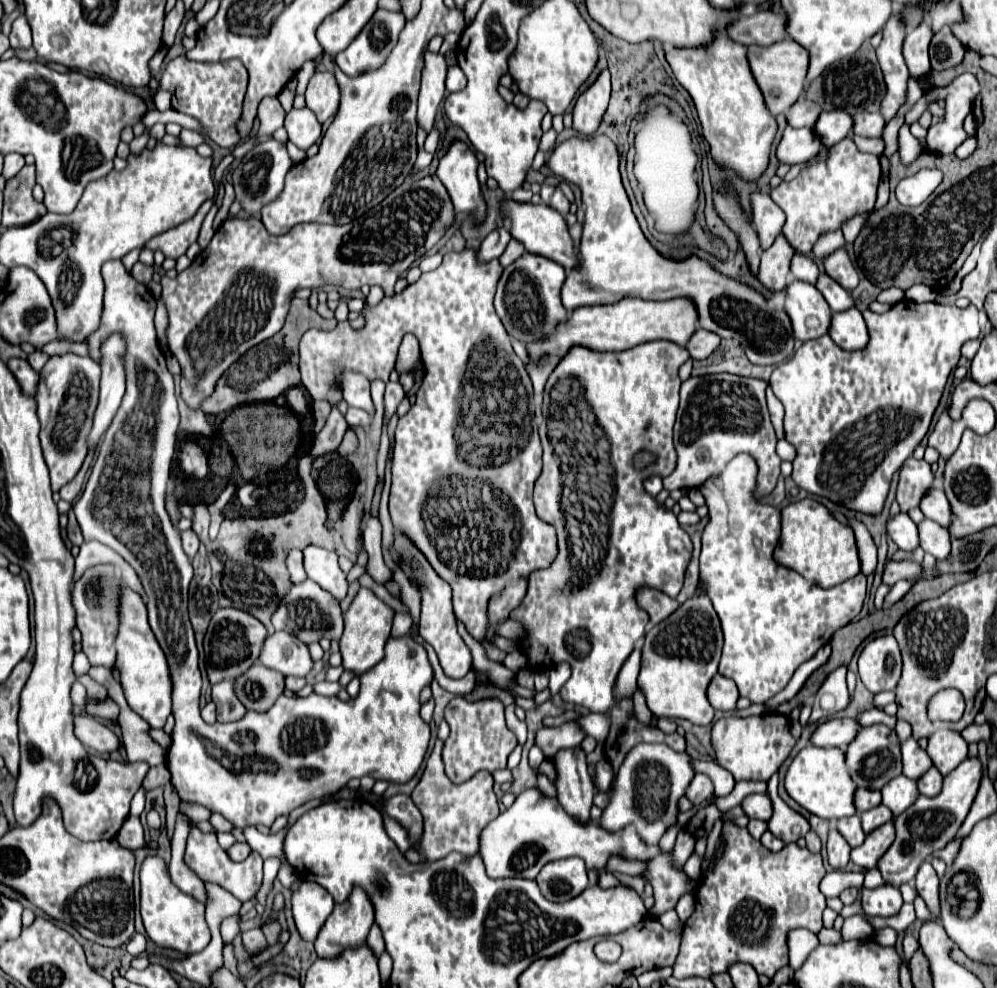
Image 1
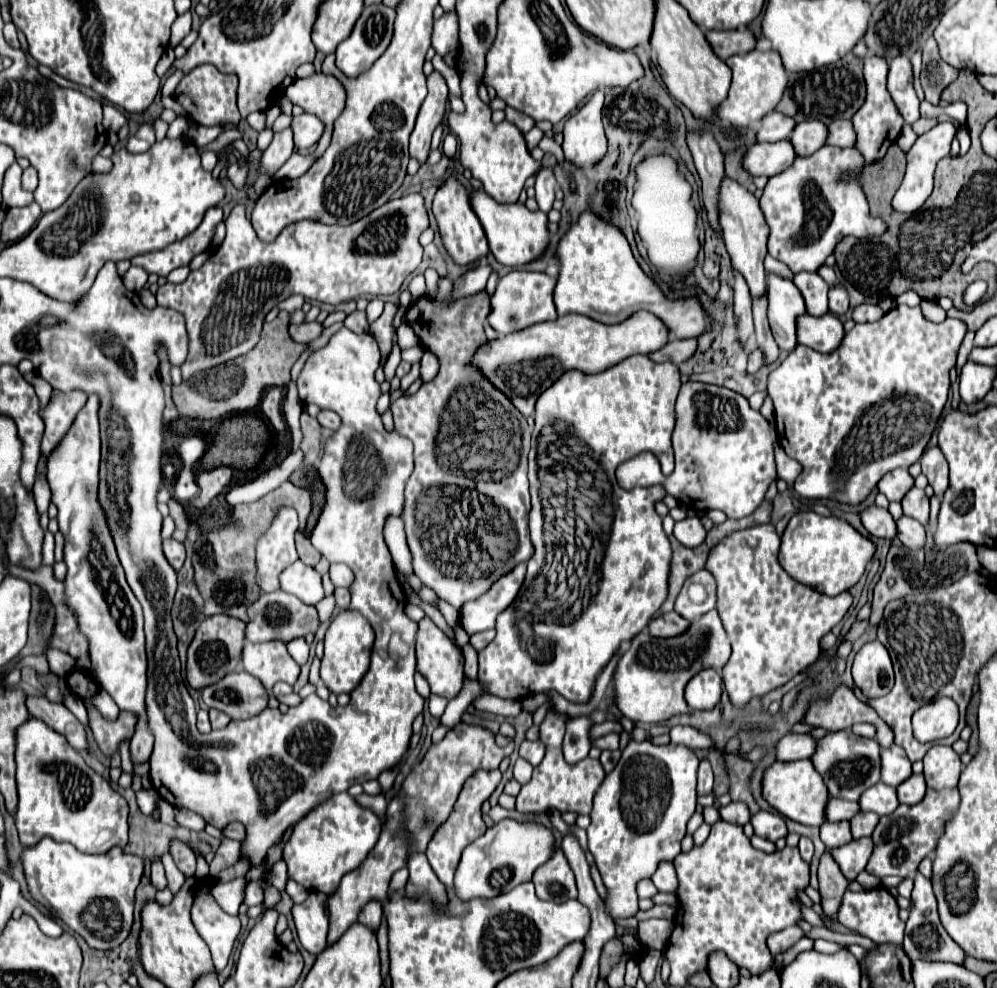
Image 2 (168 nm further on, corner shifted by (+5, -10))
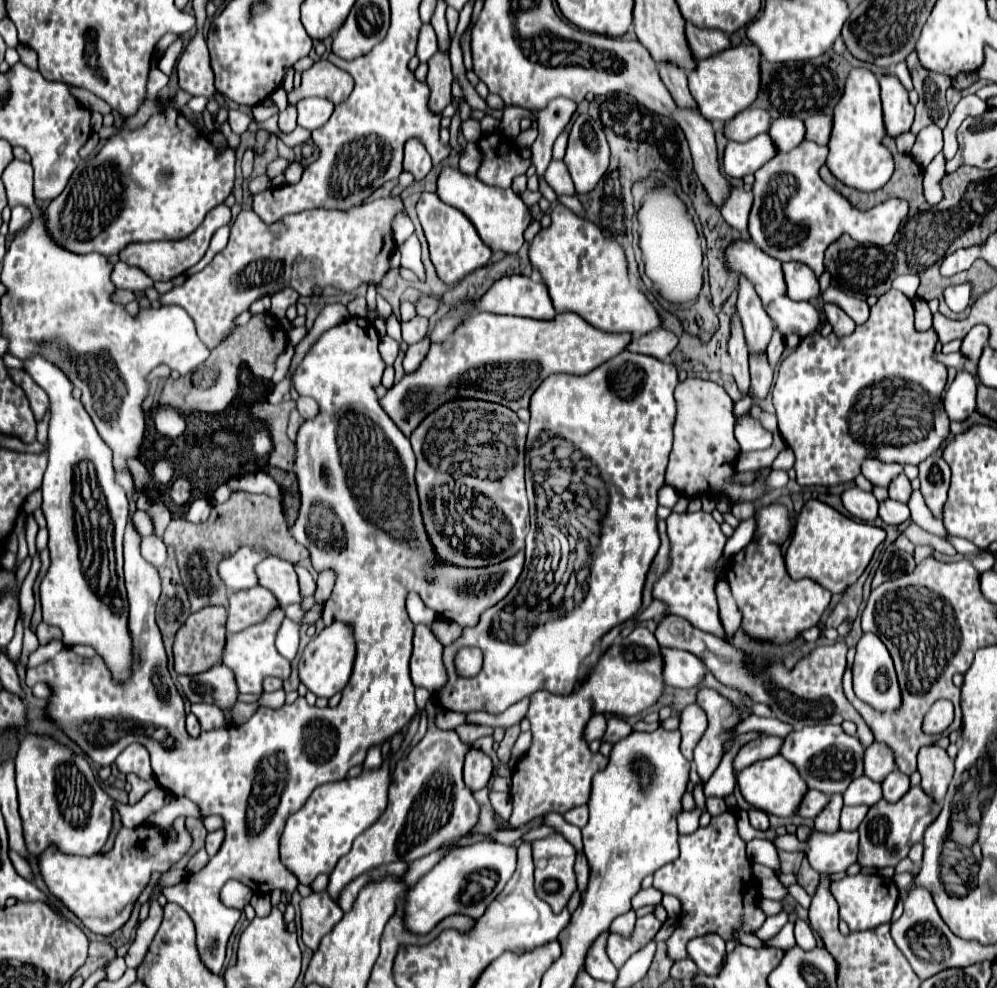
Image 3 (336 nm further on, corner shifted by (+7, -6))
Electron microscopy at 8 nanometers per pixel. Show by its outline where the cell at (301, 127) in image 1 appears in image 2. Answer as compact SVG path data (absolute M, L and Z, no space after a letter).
M303 113L299 117L293 117L291 129L295 133L295 145L299 149L307 149L321 139L321 135L325 131L325 125L321 123L319 117L315 117L311 113Z

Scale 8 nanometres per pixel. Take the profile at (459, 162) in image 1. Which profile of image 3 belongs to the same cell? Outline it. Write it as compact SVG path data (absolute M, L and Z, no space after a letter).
M425 193L419 203L417 203L417 215L423 225L425 237L429 241L429 251L431 251L431 261L437 269L437 275L445 283L457 283L471 271L487 265L491 259L491 249L479 239L473 223L455 207L443 203L439 195L435 193Z

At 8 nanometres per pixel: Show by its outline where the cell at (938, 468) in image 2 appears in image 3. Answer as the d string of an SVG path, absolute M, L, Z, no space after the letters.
M935 453L919 463L919 479L927 507L933 511L935 517L941 517L941 507L947 501L947 489L951 479L949 465L939 453Z

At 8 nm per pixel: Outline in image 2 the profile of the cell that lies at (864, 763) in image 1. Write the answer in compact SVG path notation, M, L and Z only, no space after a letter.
M831 731L825 737L817 739L811 763L815 771L823 777L831 797L857 801L865 787L873 787L875 783L879 783L879 751L881 749L875 739L857 737L851 731Z

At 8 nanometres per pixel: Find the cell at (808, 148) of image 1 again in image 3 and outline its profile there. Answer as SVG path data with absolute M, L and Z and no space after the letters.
M767 133L757 135L747 143L729 141L725 155L723 155L723 171L729 177L745 177L755 173L763 163L771 161L777 155L777 149L771 143Z

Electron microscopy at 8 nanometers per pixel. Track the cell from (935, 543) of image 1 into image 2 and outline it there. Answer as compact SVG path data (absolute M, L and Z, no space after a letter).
M903 515L903 517L899 517L895 523L897 523L897 539L899 539L905 547L921 549L921 547L925 545L925 527L923 527L919 521Z

